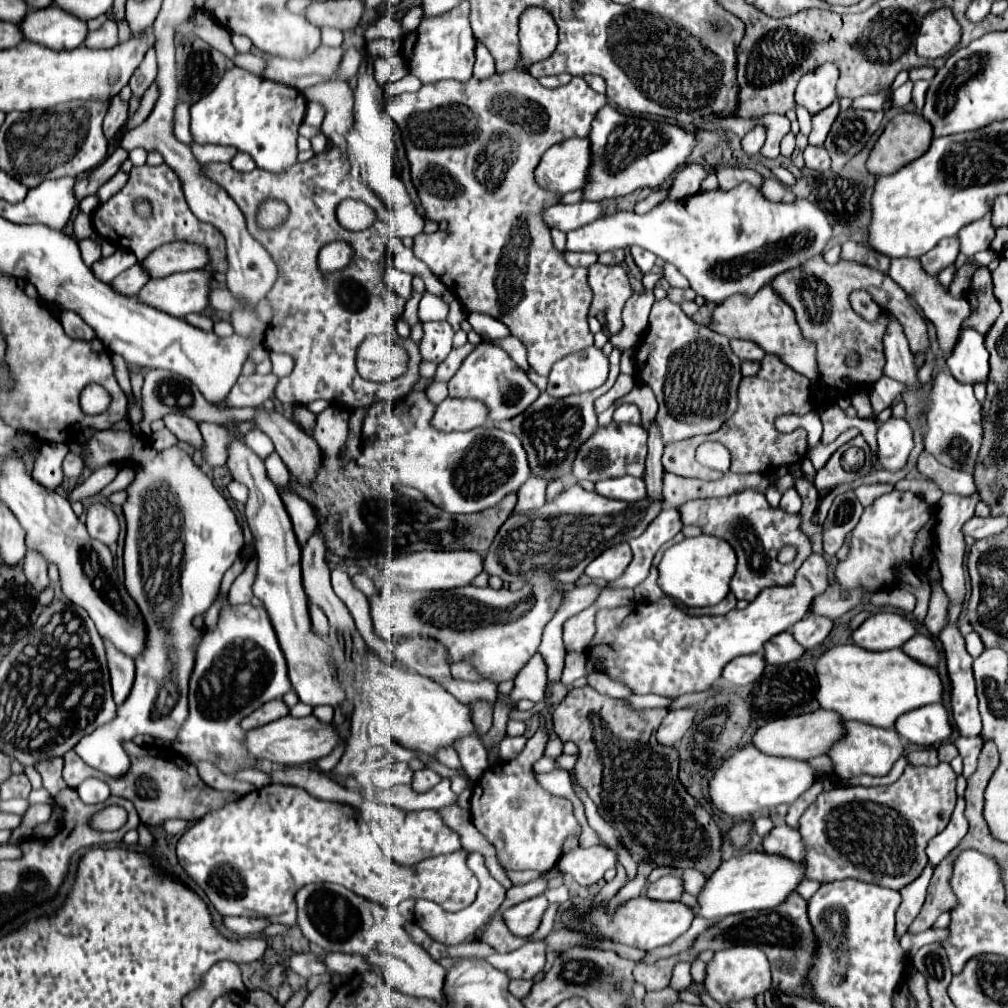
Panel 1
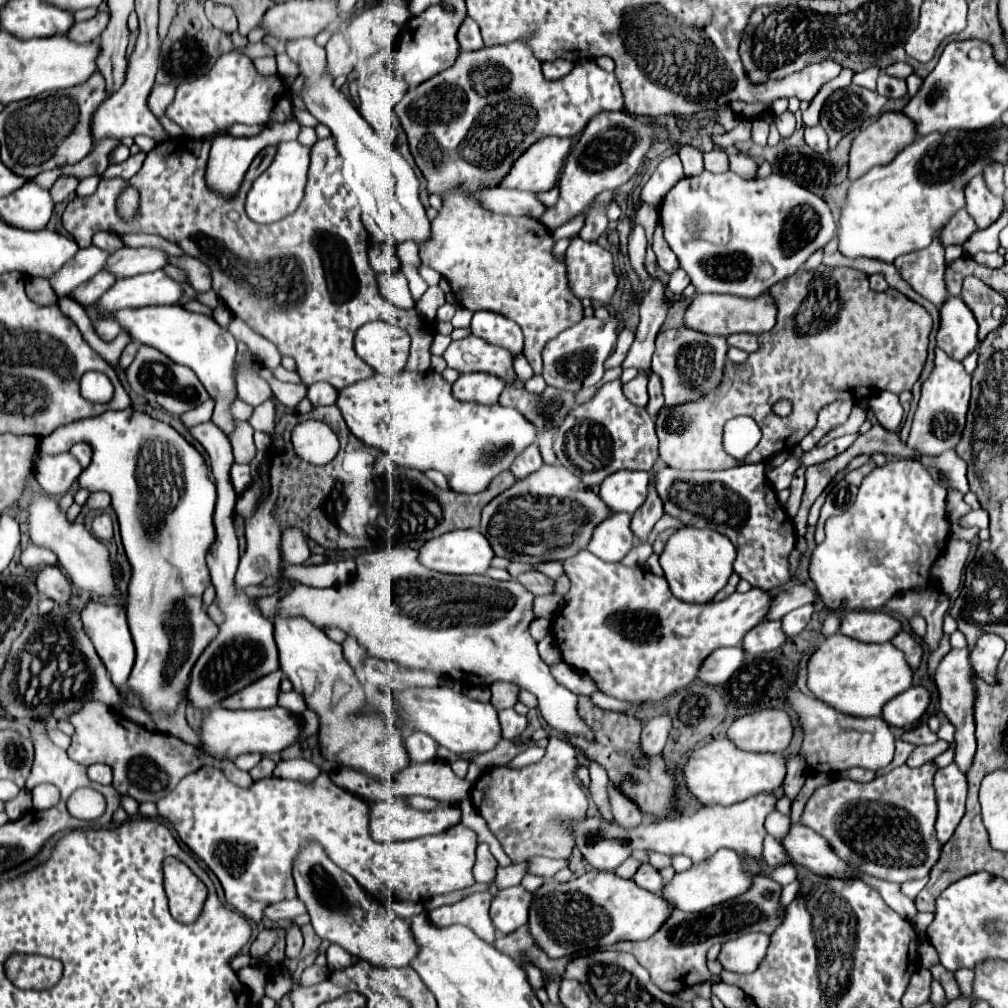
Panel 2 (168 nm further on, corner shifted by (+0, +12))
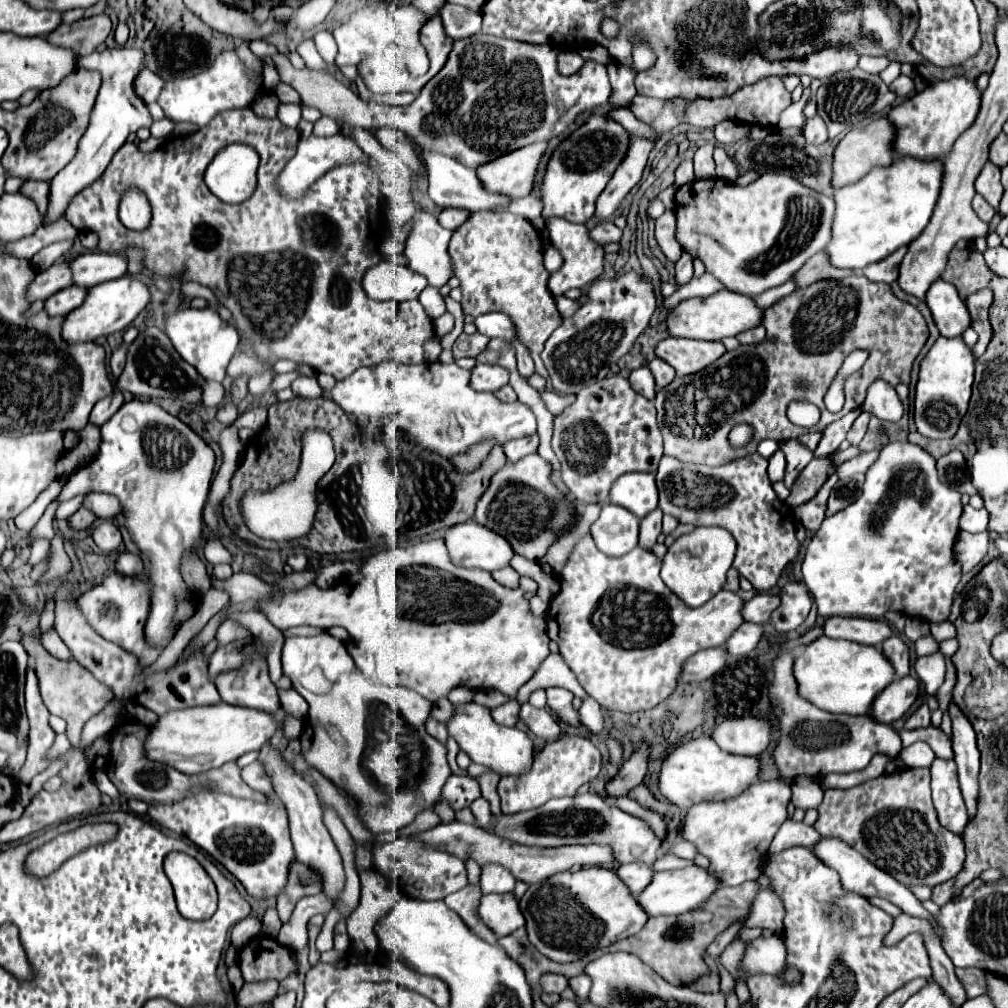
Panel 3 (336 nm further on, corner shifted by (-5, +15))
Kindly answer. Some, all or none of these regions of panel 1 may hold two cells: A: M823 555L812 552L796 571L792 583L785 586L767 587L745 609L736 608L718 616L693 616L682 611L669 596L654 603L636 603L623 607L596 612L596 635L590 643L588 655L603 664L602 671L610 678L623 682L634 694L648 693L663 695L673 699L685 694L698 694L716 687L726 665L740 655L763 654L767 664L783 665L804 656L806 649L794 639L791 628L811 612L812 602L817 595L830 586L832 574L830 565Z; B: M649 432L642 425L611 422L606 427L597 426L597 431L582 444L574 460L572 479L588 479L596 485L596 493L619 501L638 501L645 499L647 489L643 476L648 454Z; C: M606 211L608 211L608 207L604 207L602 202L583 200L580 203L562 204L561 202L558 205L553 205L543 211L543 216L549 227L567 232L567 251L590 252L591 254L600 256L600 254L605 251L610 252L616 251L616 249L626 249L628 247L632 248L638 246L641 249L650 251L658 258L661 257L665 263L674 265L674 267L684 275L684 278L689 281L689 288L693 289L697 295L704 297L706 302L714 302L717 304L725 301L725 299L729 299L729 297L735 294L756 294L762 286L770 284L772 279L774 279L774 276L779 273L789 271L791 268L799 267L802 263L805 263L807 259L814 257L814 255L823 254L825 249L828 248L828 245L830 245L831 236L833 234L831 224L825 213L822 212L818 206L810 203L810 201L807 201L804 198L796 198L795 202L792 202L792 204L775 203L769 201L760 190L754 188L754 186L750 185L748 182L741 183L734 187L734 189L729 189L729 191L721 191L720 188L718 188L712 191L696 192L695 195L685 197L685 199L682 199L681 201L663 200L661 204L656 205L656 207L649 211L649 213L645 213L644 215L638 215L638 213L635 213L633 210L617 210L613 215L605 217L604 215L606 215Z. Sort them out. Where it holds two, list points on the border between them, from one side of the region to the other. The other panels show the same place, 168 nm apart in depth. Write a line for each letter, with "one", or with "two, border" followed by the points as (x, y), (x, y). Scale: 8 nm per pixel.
A: two, border (790, 630), (786, 629), (771, 638), (763, 646), (763, 653)
B: two, border (642, 478), (625, 474), (603, 478), (595, 484)
C: two, border (604, 217), (596, 218), (583, 226), (567, 232)

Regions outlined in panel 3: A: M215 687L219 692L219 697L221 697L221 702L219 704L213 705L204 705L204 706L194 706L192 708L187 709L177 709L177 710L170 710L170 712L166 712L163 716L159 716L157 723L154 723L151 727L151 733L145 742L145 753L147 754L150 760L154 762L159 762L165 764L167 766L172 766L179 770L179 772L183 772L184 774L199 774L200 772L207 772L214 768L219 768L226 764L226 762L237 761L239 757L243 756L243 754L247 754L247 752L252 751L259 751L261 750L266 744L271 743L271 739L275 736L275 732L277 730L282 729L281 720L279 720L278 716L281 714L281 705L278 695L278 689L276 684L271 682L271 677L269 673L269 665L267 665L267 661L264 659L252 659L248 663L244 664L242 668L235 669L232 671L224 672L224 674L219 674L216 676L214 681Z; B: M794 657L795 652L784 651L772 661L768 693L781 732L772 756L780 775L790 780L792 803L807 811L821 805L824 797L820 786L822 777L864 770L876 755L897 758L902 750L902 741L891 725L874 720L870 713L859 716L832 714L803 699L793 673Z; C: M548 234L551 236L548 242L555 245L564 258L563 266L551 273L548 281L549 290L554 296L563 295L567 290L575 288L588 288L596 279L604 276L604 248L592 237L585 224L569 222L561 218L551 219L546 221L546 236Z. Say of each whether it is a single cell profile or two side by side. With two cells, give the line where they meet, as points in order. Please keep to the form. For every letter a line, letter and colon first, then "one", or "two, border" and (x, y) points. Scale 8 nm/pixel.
A: two, border (221, 701), (268, 711), (277, 716)
B: two, border (820, 778), (803, 774), (797, 775), (790, 781)
C: one

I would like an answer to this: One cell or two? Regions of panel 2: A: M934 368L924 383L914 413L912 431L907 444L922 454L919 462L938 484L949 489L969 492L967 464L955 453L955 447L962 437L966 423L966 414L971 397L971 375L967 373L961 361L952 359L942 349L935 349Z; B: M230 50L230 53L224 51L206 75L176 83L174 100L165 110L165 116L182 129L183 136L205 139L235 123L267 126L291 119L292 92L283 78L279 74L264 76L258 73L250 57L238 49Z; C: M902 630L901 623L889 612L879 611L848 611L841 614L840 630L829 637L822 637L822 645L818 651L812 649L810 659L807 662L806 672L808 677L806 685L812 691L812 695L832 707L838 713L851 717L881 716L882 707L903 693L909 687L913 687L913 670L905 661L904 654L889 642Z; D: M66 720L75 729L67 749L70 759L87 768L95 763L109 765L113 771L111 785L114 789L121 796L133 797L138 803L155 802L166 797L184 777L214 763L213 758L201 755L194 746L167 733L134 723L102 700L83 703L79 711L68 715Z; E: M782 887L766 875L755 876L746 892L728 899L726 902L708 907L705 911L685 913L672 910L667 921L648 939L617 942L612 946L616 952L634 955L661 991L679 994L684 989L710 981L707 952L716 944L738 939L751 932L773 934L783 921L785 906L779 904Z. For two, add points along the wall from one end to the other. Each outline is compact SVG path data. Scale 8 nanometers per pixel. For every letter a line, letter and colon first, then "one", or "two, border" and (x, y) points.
A: two, border (954, 450), (945, 449), (942, 452), (931, 455), (922, 455)
B: one
C: two, border (838, 632), (866, 643), (888, 642)
D: one
E: one

